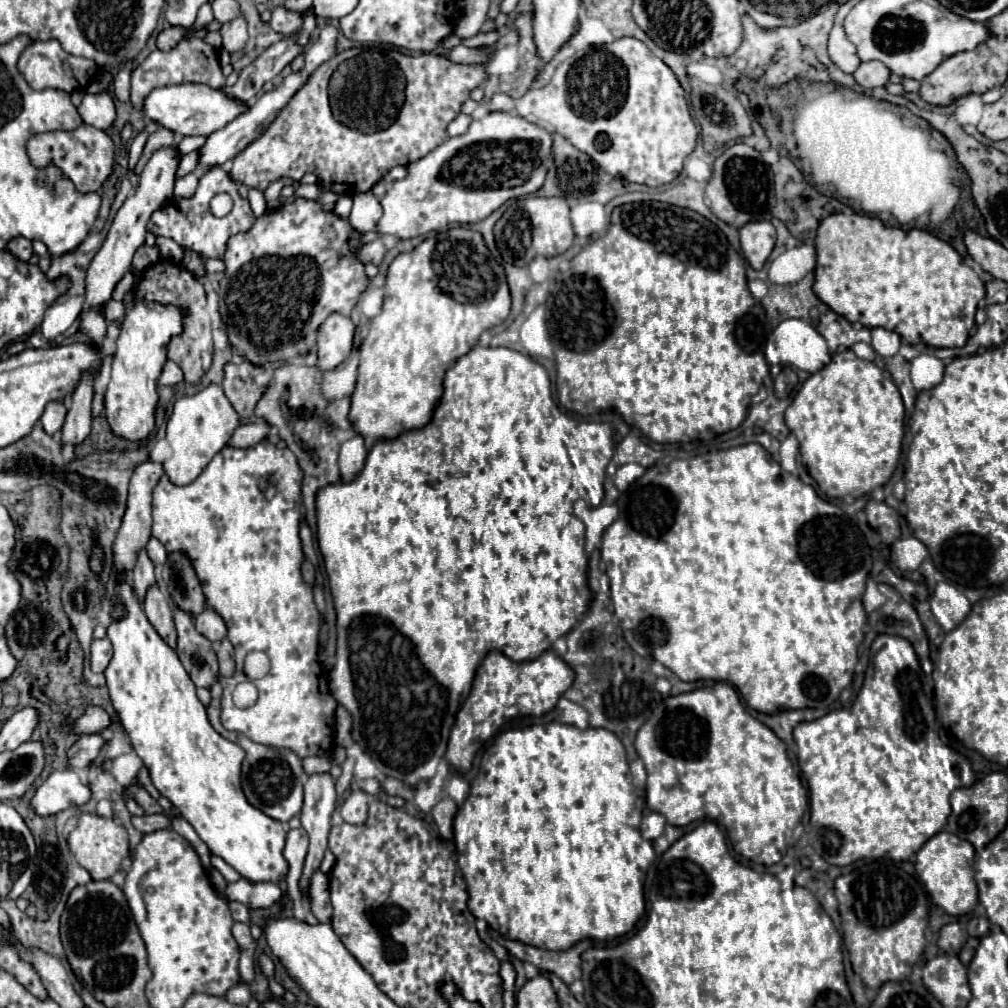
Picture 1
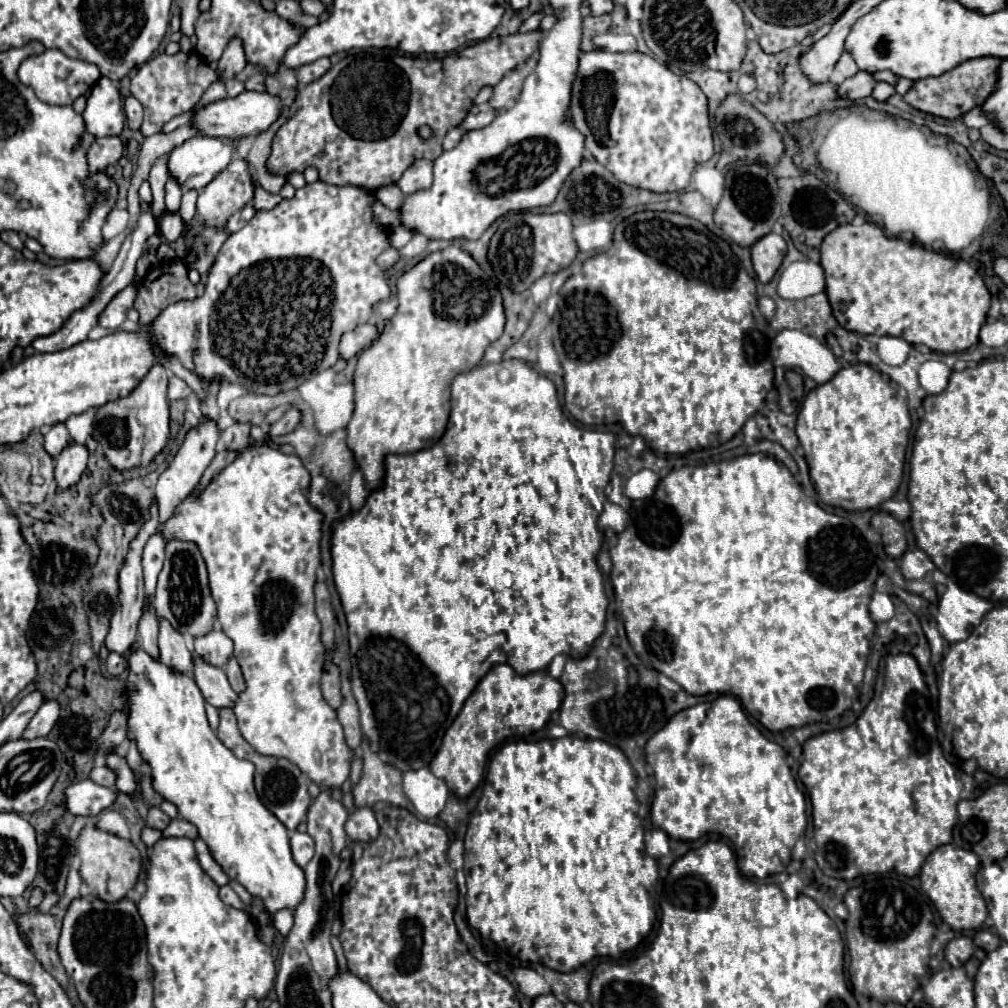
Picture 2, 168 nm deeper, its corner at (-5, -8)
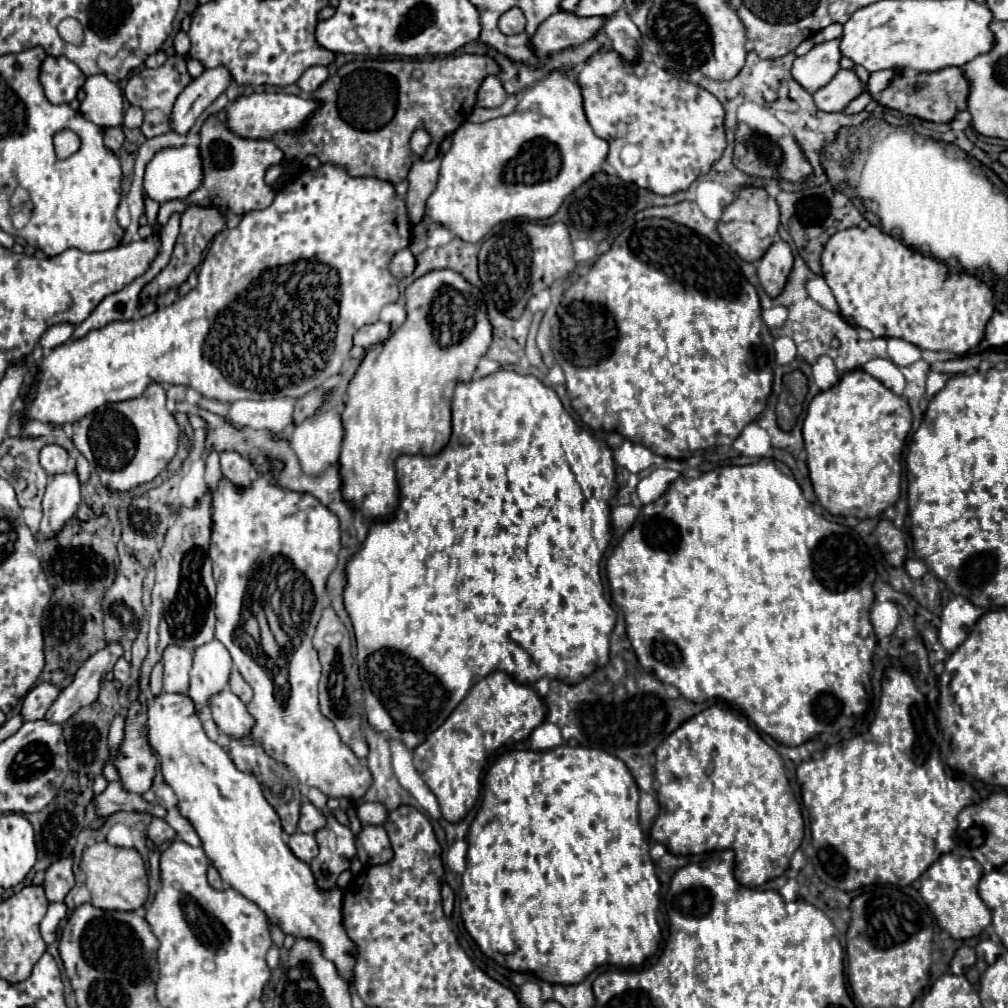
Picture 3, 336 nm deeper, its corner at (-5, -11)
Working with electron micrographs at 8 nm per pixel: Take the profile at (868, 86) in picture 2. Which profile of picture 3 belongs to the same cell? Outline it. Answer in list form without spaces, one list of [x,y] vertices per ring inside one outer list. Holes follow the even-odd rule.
[[[840,69],[832,77],[832,81],[824,85],[820,91],[816,91],[812,97],[820,111],[832,113],[832,111],[842,111],[862,91],[864,87],[862,87],[862,81],[856,77],[856,73],[850,69]]]

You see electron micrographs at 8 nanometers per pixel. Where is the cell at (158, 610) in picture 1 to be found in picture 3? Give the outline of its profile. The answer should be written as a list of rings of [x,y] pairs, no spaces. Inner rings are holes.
[[[170,645],[164,651],[162,663],[164,663],[164,691],[166,693],[186,693],[188,673],[192,667],[192,651]]]

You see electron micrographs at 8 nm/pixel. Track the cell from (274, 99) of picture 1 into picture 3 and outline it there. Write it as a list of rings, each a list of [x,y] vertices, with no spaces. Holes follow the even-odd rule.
[[[182,145],[182,147],[170,147],[162,149],[152,157],[152,161],[146,165],[144,173],[144,191],[150,199],[164,203],[170,199],[186,199],[192,191],[196,191],[202,183],[202,163],[198,147]]]

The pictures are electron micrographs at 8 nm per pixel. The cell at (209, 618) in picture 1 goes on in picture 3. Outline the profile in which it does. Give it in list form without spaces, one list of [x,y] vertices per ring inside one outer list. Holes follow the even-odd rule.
[[[212,639],[196,649],[188,689],[188,697],[196,707],[196,715],[208,707],[208,699],[212,699],[212,695],[218,695],[228,687],[230,669],[232,657],[218,639]]]

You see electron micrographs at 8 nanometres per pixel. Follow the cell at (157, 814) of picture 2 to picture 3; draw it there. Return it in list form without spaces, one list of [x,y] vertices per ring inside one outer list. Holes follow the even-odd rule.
[[[158,817],[152,819],[152,823],[148,827],[148,839],[154,845],[162,845],[166,841],[174,841],[174,835],[176,835],[176,831],[164,819],[158,819]]]

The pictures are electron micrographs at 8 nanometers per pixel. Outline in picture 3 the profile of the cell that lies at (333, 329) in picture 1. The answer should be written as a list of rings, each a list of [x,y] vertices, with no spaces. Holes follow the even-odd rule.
[[[382,321],[372,323],[372,325],[362,327],[362,329],[356,333],[354,345],[360,345],[360,347],[364,347],[364,349],[370,349],[370,347],[374,347],[376,343],[382,343],[384,339],[388,339],[390,333],[392,333],[392,329],[390,329],[388,323],[382,323]]]

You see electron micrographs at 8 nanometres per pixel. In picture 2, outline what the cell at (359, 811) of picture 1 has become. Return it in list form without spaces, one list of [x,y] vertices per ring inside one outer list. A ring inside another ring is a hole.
[[[356,808],[346,822],[346,834],[352,840],[370,842],[378,836],[378,822],[372,808]]]

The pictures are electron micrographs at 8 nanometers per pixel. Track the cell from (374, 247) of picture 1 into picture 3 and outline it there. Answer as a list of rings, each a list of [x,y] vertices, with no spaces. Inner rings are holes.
[[[402,249],[394,255],[394,259],[390,261],[390,271],[396,279],[402,279],[402,277],[408,277],[414,273],[414,267],[416,267],[416,257],[410,253],[410,249]]]

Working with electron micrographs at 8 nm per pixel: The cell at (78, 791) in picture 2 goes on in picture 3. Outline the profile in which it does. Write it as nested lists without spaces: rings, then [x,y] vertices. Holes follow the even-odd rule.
[[[118,781],[110,783],[106,791],[96,797],[96,807],[98,815],[112,815],[116,811],[136,811],[136,813],[150,813],[154,817],[166,817],[166,809],[162,805],[148,803],[140,795],[124,791]]]

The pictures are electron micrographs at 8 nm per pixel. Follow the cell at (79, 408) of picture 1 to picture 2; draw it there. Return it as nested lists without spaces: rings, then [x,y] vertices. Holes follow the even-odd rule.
[[[68,444],[58,456],[56,456],[56,480],[60,488],[70,488],[74,486],[82,472],[86,470],[88,462],[88,448],[84,444]]]

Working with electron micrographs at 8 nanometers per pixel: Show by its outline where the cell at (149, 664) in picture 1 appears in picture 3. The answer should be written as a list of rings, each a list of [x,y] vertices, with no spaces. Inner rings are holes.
[[[162,693],[150,699],[148,705],[148,739],[152,749],[160,757],[160,767],[164,781],[174,789],[178,797],[180,813],[194,825],[198,837],[202,839],[202,849],[210,857],[212,865],[218,869],[224,883],[228,883],[234,891],[256,903],[270,923],[280,927],[284,935],[312,939],[320,945],[322,955],[332,961],[338,969],[338,975],[352,983],[354,981],[354,965],[356,965],[356,945],[348,937],[342,925],[342,889],[336,885],[332,891],[320,891],[316,887],[316,879],[310,871],[310,865],[300,861],[290,847],[284,843],[284,831],[280,825],[280,817],[266,801],[260,783],[254,775],[242,773],[232,763],[230,755],[210,741],[202,729],[200,717],[194,715],[194,703],[188,695],[178,693]]]

